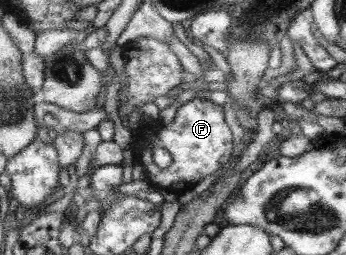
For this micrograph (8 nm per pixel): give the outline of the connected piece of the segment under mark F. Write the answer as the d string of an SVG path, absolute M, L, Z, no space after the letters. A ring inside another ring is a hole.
M194 97L177 109L172 122L164 124L160 118L153 119L152 125L140 122L137 130L138 135L133 137L131 144L135 162L144 166L146 179L151 186L169 197L191 190L205 176L220 170L232 154L232 132L224 122L224 108L210 98ZM154 148L168 150L172 156L172 164L166 168L158 167L152 160Z

